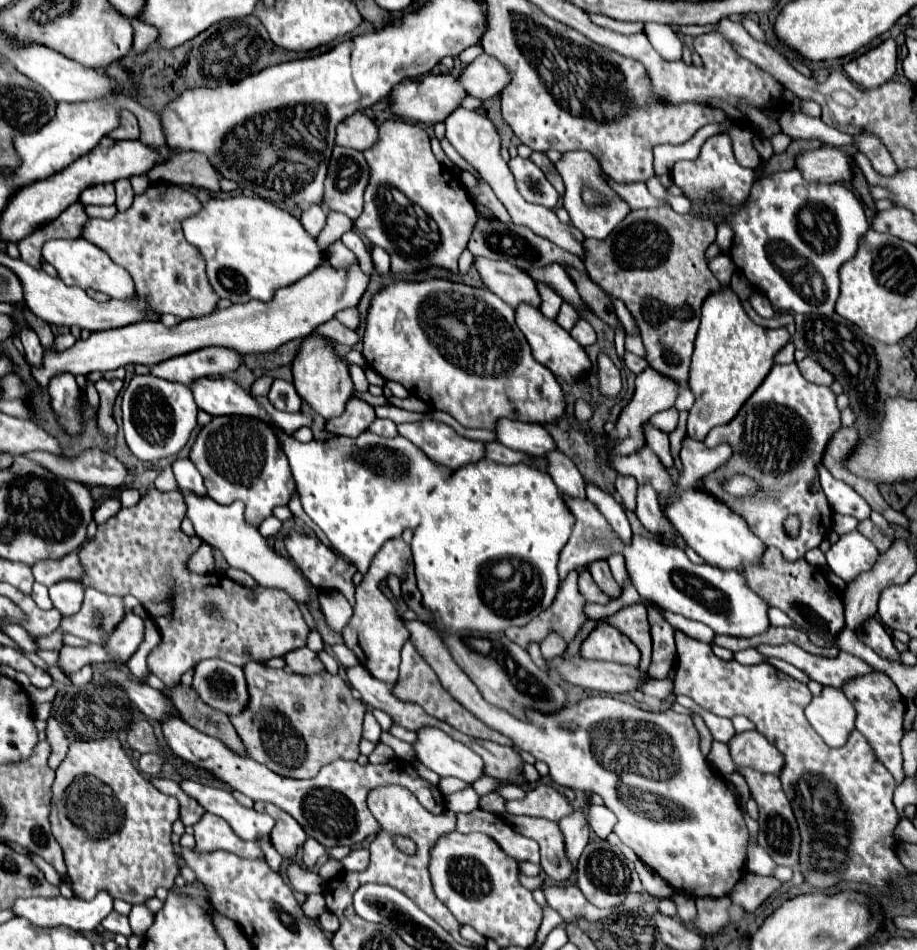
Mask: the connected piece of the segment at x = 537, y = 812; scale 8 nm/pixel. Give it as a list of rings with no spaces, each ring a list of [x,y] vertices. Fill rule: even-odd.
[[[538,785],[526,793],[520,801],[506,803],[508,815],[528,815],[528,817],[542,817],[548,821],[558,823],[560,819],[572,815],[572,805],[564,795],[560,795],[550,785]]]

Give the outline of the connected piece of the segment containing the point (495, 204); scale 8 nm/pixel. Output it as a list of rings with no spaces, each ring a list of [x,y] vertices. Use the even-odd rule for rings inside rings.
[[[478,181],[478,187],[472,191],[472,197],[474,197],[476,203],[482,203],[482,205],[490,207],[500,221],[504,221],[504,223],[510,223],[510,221],[512,221],[510,215],[508,215],[508,211],[506,211],[506,207],[500,203],[500,199],[496,199],[496,195],[494,195],[494,191],[490,189],[488,183]]]

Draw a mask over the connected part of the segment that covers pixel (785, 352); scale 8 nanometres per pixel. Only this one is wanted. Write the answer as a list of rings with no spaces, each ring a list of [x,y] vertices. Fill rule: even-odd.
[[[788,341],[774,357],[774,363],[790,363],[790,361],[794,361],[794,345]]]

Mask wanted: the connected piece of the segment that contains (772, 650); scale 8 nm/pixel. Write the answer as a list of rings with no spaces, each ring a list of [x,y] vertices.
[[[794,643],[762,645],[762,647],[758,647],[758,651],[764,653],[766,657],[784,659],[784,661],[796,665],[798,669],[808,673],[810,679],[818,681],[824,687],[842,689],[846,679],[852,679],[856,675],[864,675],[864,673],[872,671],[872,667],[868,663],[864,663],[862,659],[858,659],[850,653],[840,653],[838,657],[830,659],[830,657],[812,655],[812,653],[804,651],[802,647],[796,647]]]

